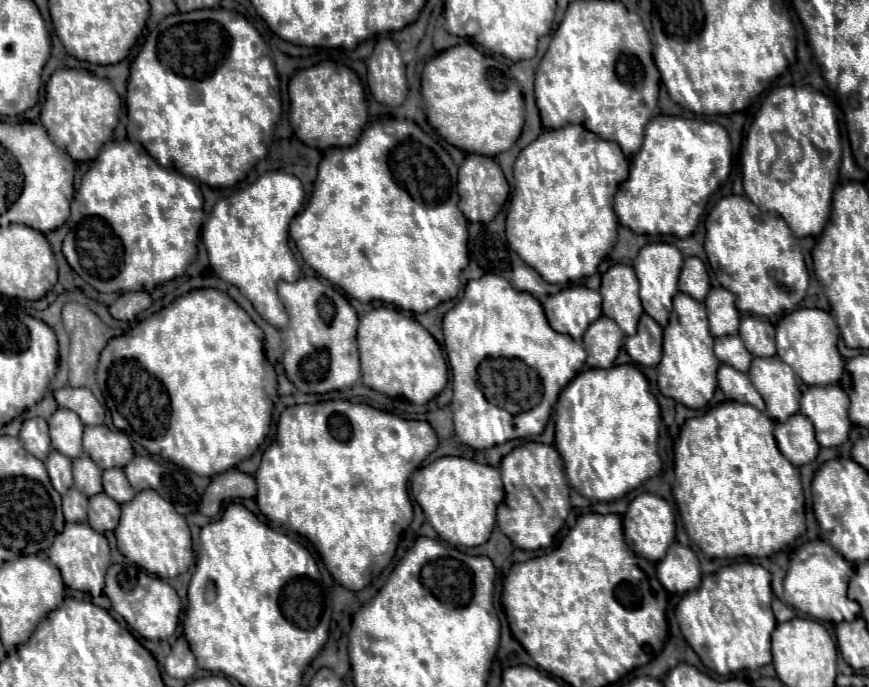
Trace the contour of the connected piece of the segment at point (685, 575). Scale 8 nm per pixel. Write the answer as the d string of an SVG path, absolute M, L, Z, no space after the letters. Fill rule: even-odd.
M675 542L669 554L657 564L657 578L671 594L695 590L701 584L701 568L695 552L689 546Z

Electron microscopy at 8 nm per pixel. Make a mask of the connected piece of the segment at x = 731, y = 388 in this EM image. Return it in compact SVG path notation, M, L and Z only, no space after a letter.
M721 364L719 372L717 372L717 380L719 380L719 388L723 390L723 394L729 400L751 404L757 410L765 412L765 402L757 394L755 386L749 382L749 376L747 374L743 374L743 372L727 366L727 364Z

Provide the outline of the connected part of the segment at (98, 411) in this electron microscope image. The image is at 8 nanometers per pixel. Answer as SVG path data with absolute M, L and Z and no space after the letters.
M65 386L65 388L55 390L55 400L57 400L59 408L67 408L67 410L73 410L75 414L79 414L79 418L85 426L103 424L105 410L99 404L99 400L91 394L91 390Z

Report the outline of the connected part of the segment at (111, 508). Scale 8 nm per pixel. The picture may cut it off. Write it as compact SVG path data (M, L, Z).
M105 492L89 498L89 526L93 526L93 530L97 532L115 530L119 514L121 514L119 504L113 498L109 498Z

